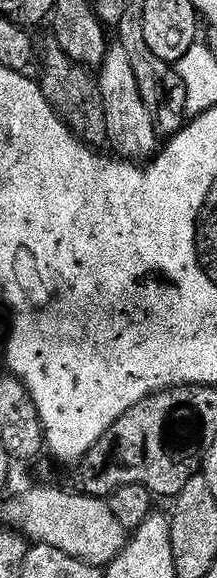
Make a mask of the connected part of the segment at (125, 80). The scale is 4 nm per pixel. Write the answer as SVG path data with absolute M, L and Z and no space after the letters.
M115 42L108 47L107 57L103 60L97 79L105 102L110 147L115 147L114 151L120 157L132 162L150 161L160 147L161 137L155 130L149 106L145 106L145 98L141 96L141 86L137 86L137 74L133 74L133 62L129 62L125 46Z

